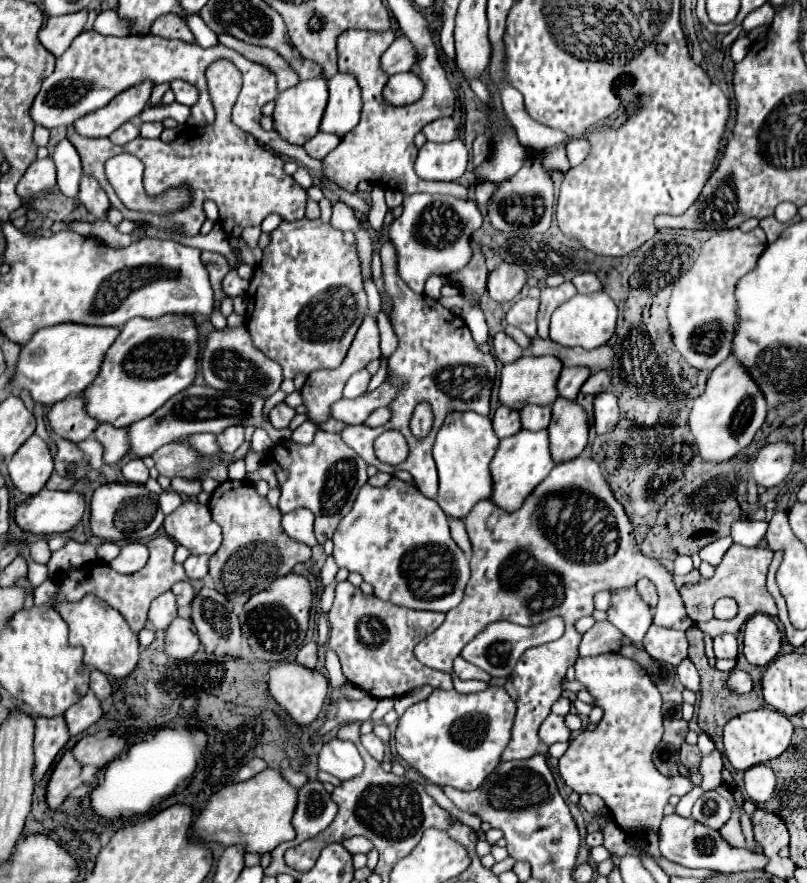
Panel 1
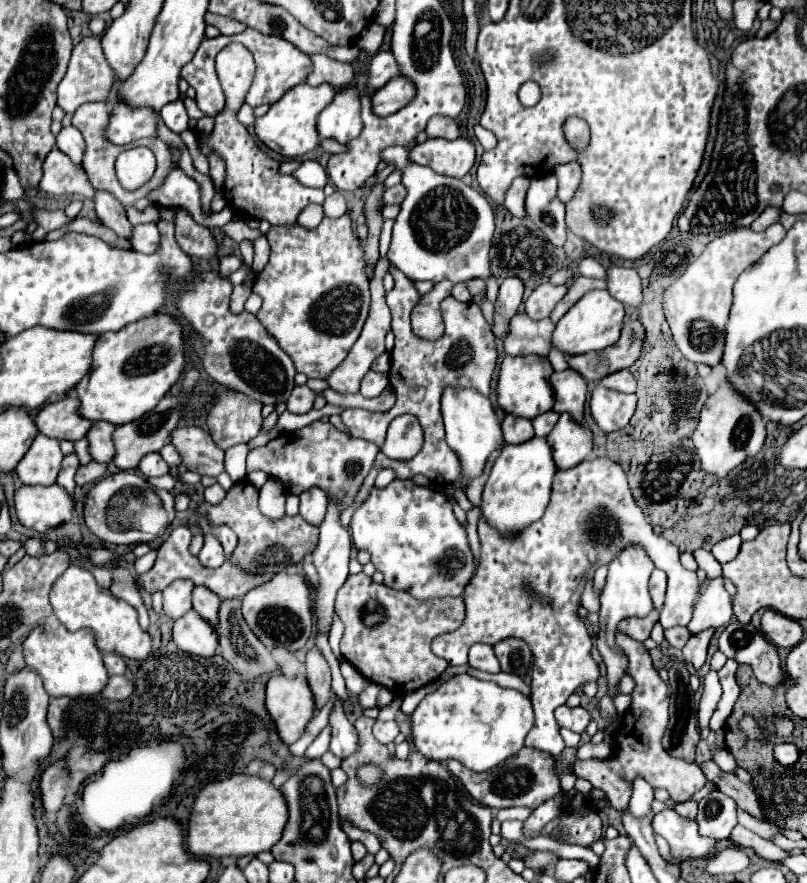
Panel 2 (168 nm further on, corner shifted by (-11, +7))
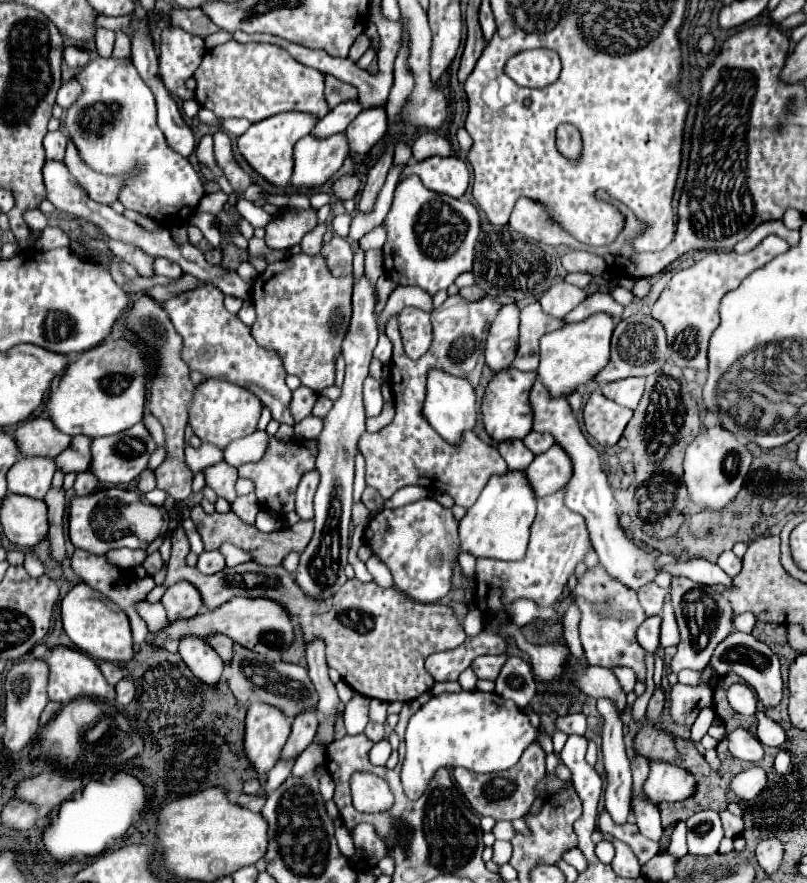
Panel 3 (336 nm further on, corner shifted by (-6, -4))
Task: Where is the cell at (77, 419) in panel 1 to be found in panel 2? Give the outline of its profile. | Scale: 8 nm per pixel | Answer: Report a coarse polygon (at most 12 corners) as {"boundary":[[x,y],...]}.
{"boundary":[[77,398],[49,402],[35,416],[41,434],[57,440],[87,436],[91,420]]}

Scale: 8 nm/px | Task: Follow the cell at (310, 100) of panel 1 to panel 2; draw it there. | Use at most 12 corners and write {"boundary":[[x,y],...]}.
{"boundary":[[297,84],[255,122],[271,150],[299,158],[319,144],[333,86]]}

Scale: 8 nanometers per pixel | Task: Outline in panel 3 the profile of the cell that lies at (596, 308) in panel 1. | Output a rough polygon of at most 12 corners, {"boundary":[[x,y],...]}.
{"boundary":[[598,313],[540,339],[538,377],[568,397],[610,359],[616,323]]}

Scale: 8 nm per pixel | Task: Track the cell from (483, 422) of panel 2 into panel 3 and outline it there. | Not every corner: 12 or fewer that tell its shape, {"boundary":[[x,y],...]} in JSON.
{"boundary":[[428,371],[424,417],[450,443],[474,429],[464,379]]}

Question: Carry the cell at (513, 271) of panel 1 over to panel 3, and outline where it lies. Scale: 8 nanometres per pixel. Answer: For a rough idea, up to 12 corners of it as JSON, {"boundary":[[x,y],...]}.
{"boundary":[[502,305],[486,339],[486,365],[508,369],[518,349],[518,307]]}

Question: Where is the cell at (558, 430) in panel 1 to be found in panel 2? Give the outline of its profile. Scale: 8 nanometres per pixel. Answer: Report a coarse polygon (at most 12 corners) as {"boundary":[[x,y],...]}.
{"boundary":[[567,412],[547,436],[557,468],[593,450],[593,432]]}

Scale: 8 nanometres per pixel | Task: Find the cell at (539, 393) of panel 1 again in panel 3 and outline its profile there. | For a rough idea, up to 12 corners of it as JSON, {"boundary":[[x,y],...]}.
{"boundary":[[500,371],[482,397],[496,443],[532,431],[526,391],[536,373]]}

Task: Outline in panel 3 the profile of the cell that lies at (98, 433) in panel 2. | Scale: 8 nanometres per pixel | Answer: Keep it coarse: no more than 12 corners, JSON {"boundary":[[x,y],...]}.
{"boundary":[[72,437],[54,461],[62,473],[90,469],[90,437]]}

